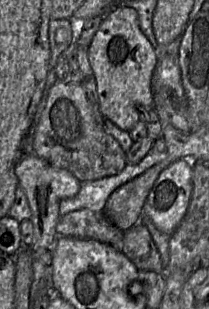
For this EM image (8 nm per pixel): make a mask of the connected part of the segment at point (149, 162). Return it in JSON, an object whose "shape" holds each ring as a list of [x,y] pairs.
{"shape":[[[167,152],[148,153],[139,163],[126,165],[117,175],[95,181],[81,182],[80,190],[76,196],[61,201],[59,206],[60,217],[80,209],[103,212],[108,198],[117,188],[141,175],[152,166],[164,161],[166,158]]]}

